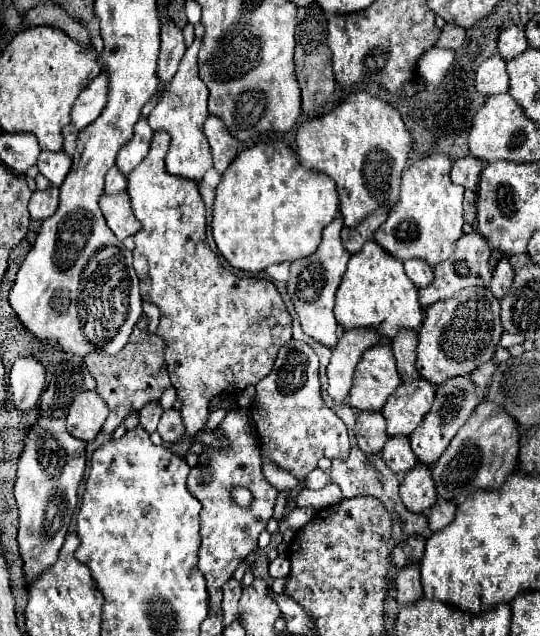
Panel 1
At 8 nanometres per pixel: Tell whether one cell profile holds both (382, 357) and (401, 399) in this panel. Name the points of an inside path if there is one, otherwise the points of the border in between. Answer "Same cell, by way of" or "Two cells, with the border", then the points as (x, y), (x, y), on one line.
Two cells, with the border (381, 411), (384, 407), (384, 404), (386, 403), (386, 400), (398, 389), (398, 386), (400, 386), (400, 384), (402, 384), (403, 381)

